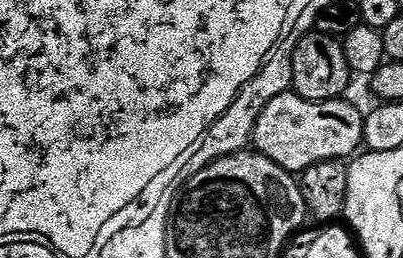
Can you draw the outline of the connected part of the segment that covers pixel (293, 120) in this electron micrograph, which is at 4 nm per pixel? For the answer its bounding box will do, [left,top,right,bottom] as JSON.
[253,92,366,176]

